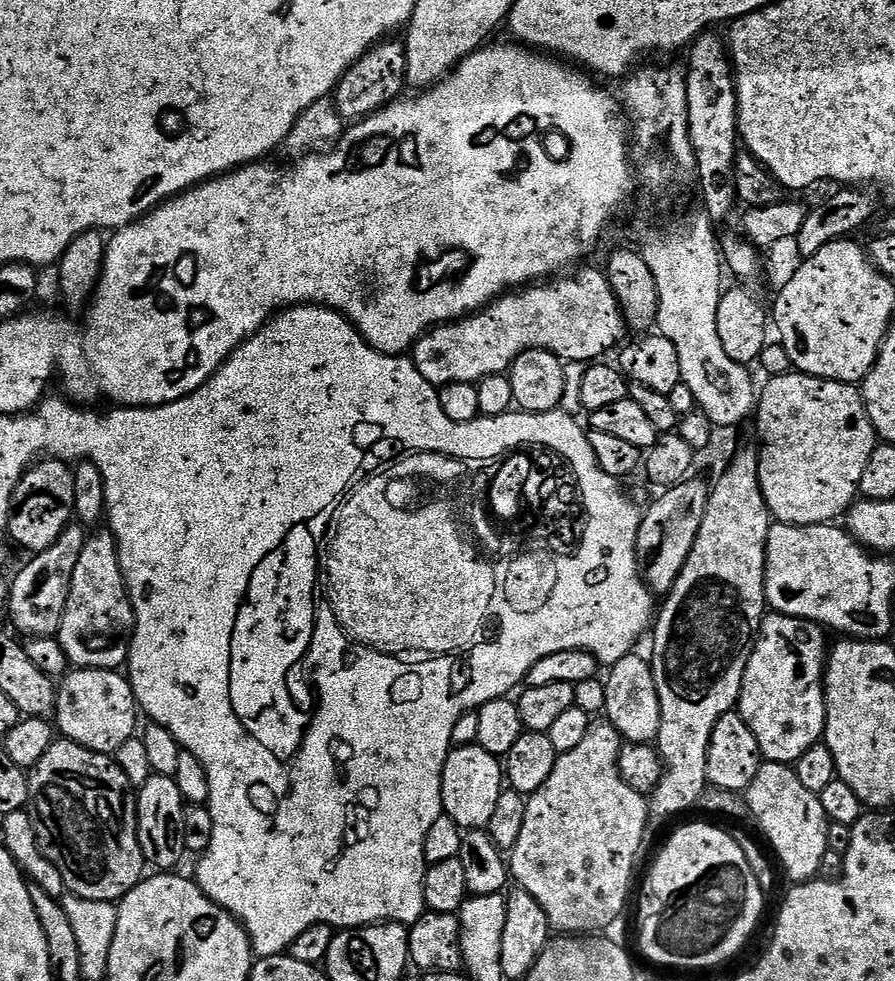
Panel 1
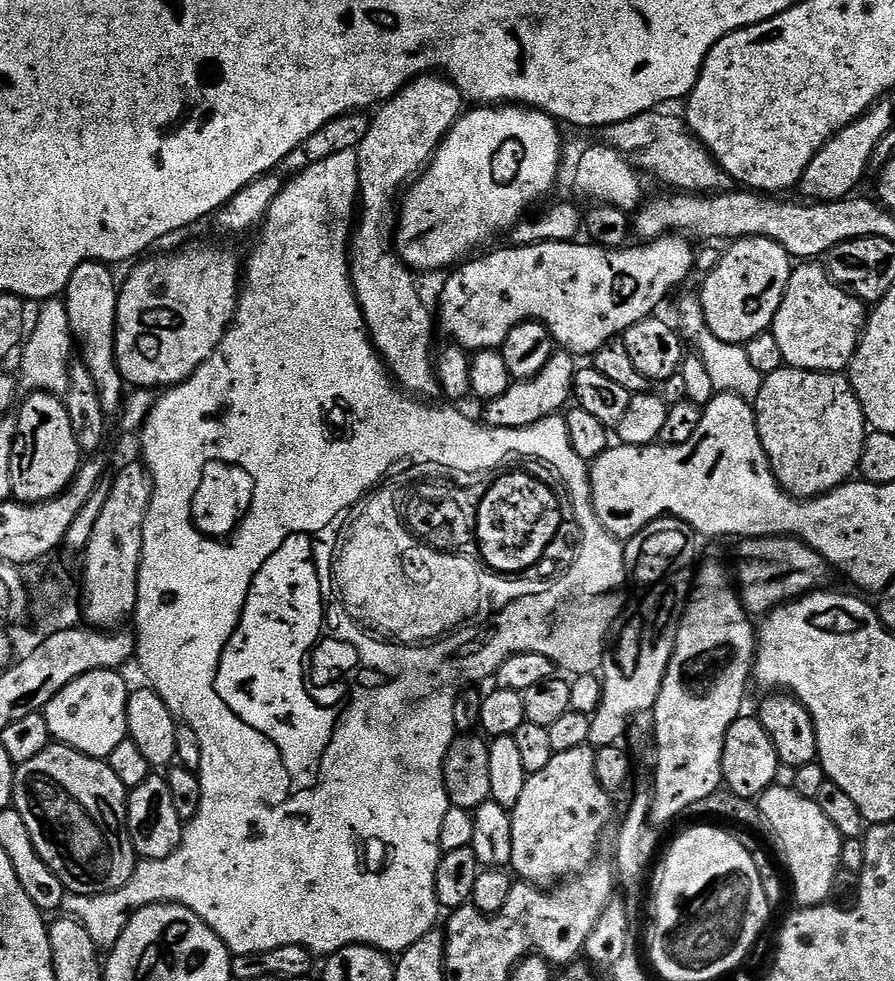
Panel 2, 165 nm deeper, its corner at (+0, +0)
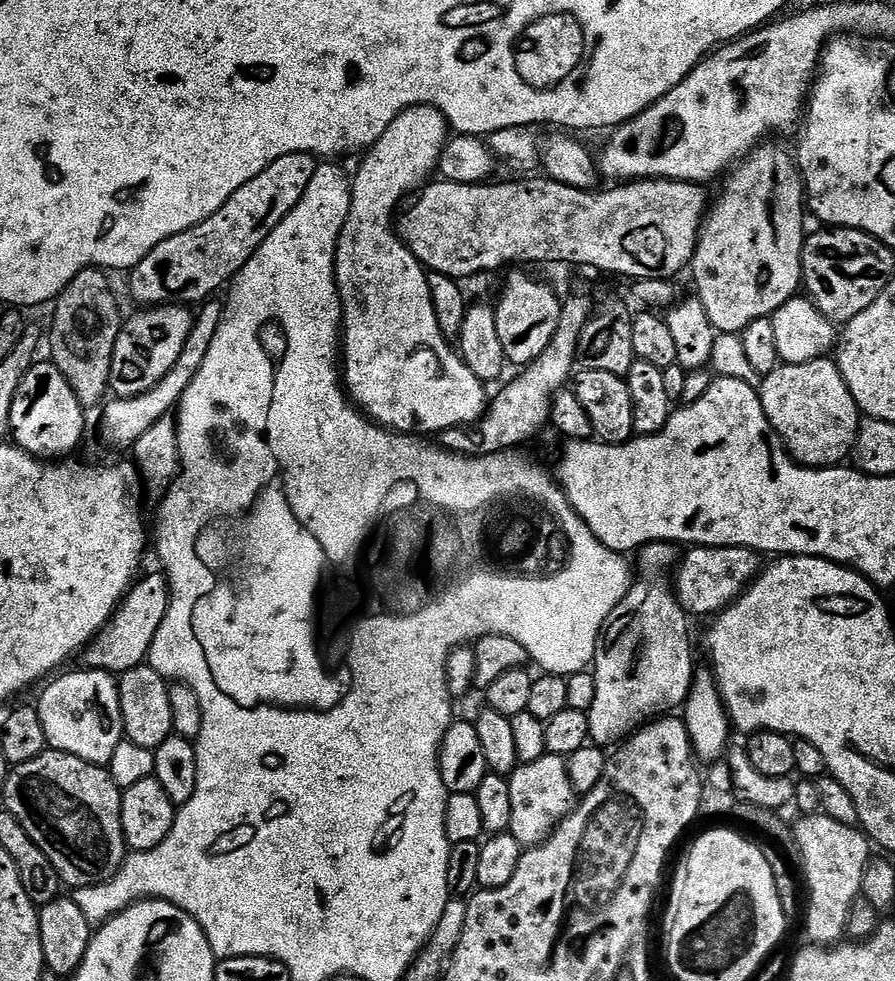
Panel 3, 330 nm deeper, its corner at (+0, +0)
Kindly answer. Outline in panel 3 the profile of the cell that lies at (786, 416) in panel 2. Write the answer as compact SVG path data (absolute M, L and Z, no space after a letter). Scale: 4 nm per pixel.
M835 359L781 363L761 379L758 391L770 426L784 441L784 447L797 464L805 464L808 468L835 468L843 465L847 456L849 459L853 455L862 413Z

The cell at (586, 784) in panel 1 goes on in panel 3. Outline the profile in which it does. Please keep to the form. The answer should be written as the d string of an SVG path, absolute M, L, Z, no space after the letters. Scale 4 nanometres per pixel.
M544 755L538 762L520 764L507 777L510 786L510 826L508 832L521 846L535 846L548 839L578 803L570 786L568 761L563 756Z

